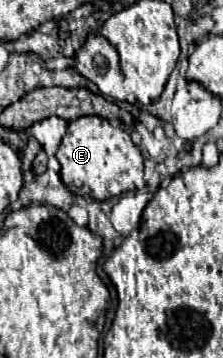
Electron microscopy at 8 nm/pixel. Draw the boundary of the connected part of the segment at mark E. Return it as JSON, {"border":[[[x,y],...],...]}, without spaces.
{"border":[[[85,115],[71,121],[55,157],[61,163],[61,181],[71,193],[107,201],[125,191],[145,189],[143,157],[131,141],[129,131],[121,125],[115,127],[97,115]]]}

